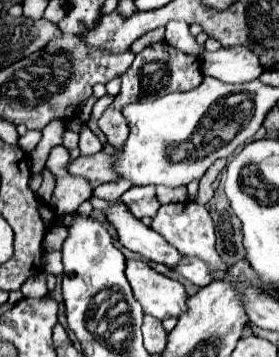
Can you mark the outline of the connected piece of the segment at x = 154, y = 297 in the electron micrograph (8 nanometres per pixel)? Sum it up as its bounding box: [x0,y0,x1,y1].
[125,260,187,320]

